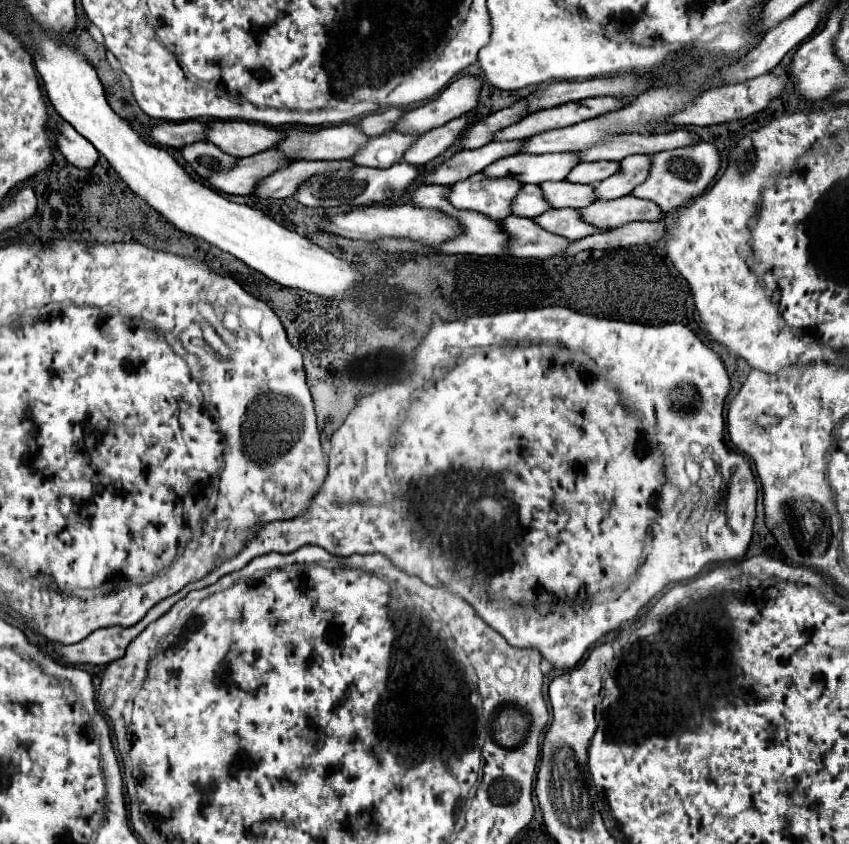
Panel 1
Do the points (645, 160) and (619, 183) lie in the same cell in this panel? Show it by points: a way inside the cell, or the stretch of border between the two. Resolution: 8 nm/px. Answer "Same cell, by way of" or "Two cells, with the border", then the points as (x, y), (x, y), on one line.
Same cell, by way of (632, 170)

